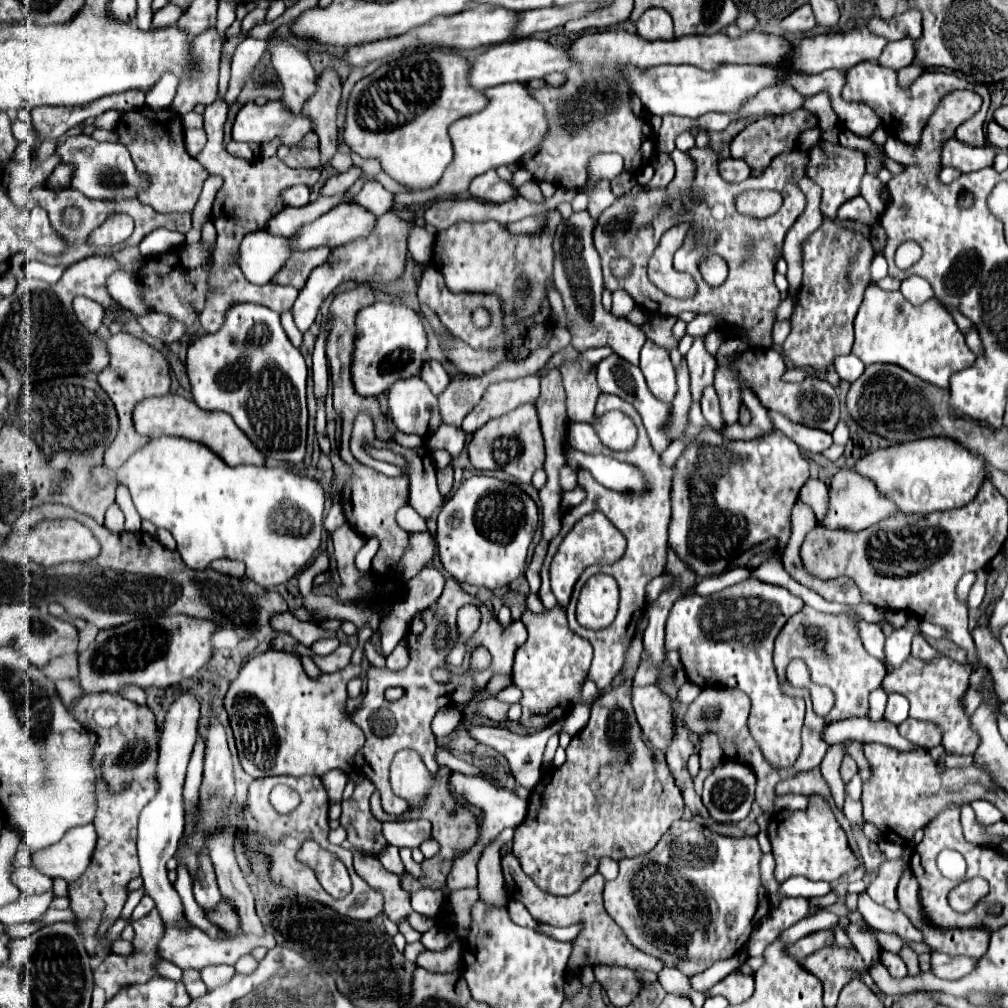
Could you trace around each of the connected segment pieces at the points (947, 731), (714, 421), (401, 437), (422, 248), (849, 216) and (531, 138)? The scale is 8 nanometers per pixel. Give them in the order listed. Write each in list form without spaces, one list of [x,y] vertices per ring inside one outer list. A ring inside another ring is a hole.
[[[910,656],[902,668],[898,668],[896,672],[890,672],[884,678],[882,688],[886,694],[894,694],[894,692],[904,694],[910,700],[910,716],[912,718],[936,720],[940,724],[940,728],[944,728],[942,744],[944,744],[946,752],[974,754],[980,744],[980,736],[972,728],[970,714],[966,712],[966,708],[962,704],[962,698],[964,698],[966,690],[970,688],[970,676],[972,676],[974,668],[976,666],[970,662],[958,664],[958,662],[946,660],[942,656],[940,656],[940,660],[934,660],[932,664],[924,664],[922,660],[914,660]]]
[[[706,386],[702,390],[702,414],[704,418],[708,420],[708,424],[714,428],[714,430],[722,430],[724,428],[724,420],[720,420],[720,406],[718,406],[718,396],[716,396],[716,390],[712,386]]]
[[[398,432],[398,434],[394,436],[394,440],[396,440],[400,446],[406,446],[406,448],[416,448],[416,446],[422,446],[422,444],[424,444],[424,440],[422,440],[420,436],[402,434],[402,432]]]
[[[414,226],[412,232],[408,234],[408,250],[412,258],[420,264],[426,264],[432,258],[432,246],[434,246],[434,236],[428,234],[424,228]]]
[[[856,196],[852,200],[848,200],[846,204],[840,206],[838,210],[838,220],[860,220],[866,224],[874,224],[874,216],[868,208],[868,202],[862,196]]]
[[[512,82],[512,84],[500,84],[486,90],[490,102],[488,108],[484,108],[478,114],[472,114],[468,118],[456,120],[450,126],[450,138],[454,144],[454,160],[450,168],[444,172],[442,180],[424,192],[418,192],[422,196],[420,202],[428,202],[432,198],[444,196],[444,194],[462,194],[468,190],[474,176],[484,174],[492,168],[498,168],[502,164],[510,166],[516,164],[524,154],[536,152],[542,140],[548,134],[548,120],[544,106],[534,100],[526,88],[524,82]]]

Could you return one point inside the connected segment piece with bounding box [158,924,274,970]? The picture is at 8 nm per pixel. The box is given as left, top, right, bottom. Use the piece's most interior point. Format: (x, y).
(189, 947)

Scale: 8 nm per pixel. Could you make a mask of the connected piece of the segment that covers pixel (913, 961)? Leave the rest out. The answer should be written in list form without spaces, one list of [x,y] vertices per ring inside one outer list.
[[[902,948],[900,958],[906,962],[906,966],[908,966],[908,970],[910,970],[910,976],[918,976],[918,974],[920,974],[920,968],[918,968],[918,954],[916,954],[916,952],[912,952],[910,948]]]

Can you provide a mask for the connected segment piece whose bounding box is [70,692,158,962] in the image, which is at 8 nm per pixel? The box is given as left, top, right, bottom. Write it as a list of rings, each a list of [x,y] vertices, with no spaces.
[[[86,694],[72,708],[76,720],[96,734],[96,852],[88,872],[72,884],[70,910],[78,916],[88,954],[102,962],[112,954],[112,944],[104,944],[104,934],[120,918],[128,898],[128,882],[140,874],[136,856],[136,820],[140,810],[156,796],[156,720],[146,706],[134,704],[114,694]]]

